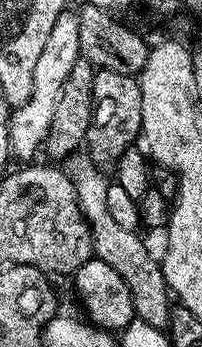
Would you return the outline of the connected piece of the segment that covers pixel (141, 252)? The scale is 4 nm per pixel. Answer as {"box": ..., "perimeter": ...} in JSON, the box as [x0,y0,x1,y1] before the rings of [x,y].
{"box":[74,163,174,330],"perimeter":[[[91,163],[80,165],[74,172],[76,190],[80,200],[80,210],[84,212],[85,219],[92,232],[92,252],[95,260],[102,263],[110,263],[118,275],[130,287],[130,295],[134,303],[134,311],[139,320],[150,323],[150,327],[158,327],[167,330],[168,322],[172,320],[174,305],[170,300],[170,290],[161,269],[158,257],[148,250],[146,242],[140,238],[141,234],[134,230],[126,230],[121,224],[111,218],[107,210],[107,189],[109,182],[104,181],[105,174]]]}

